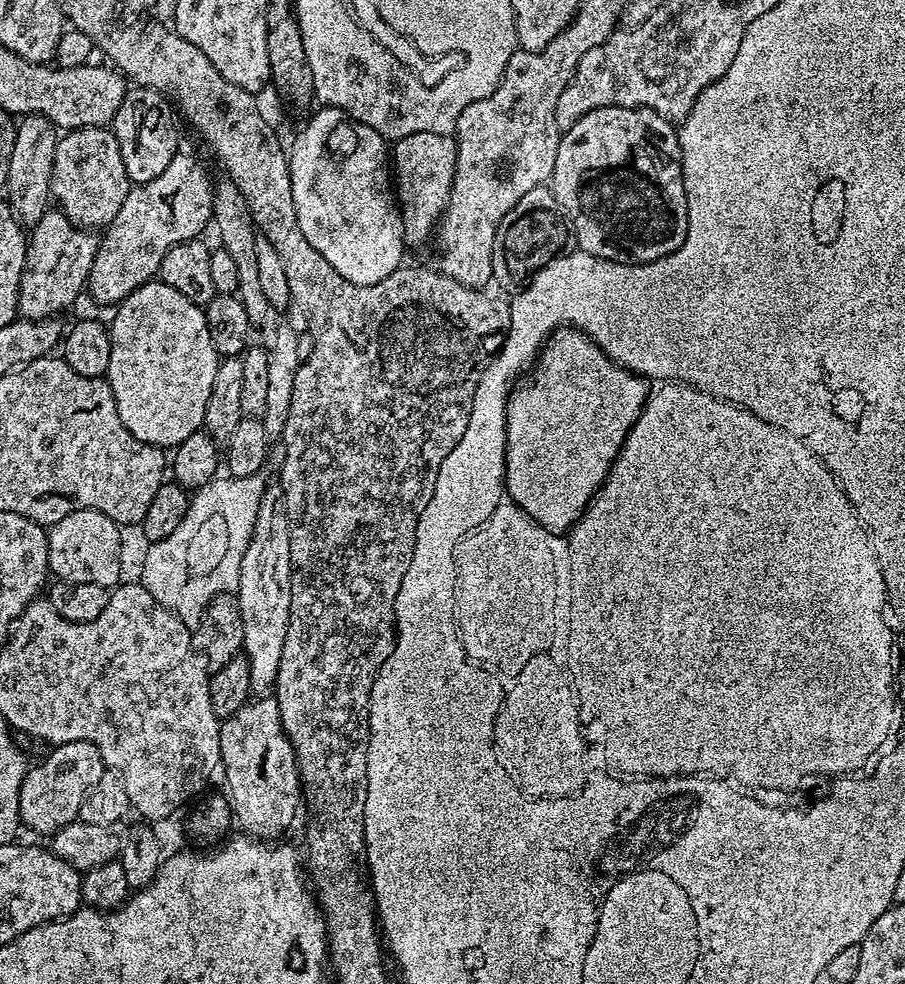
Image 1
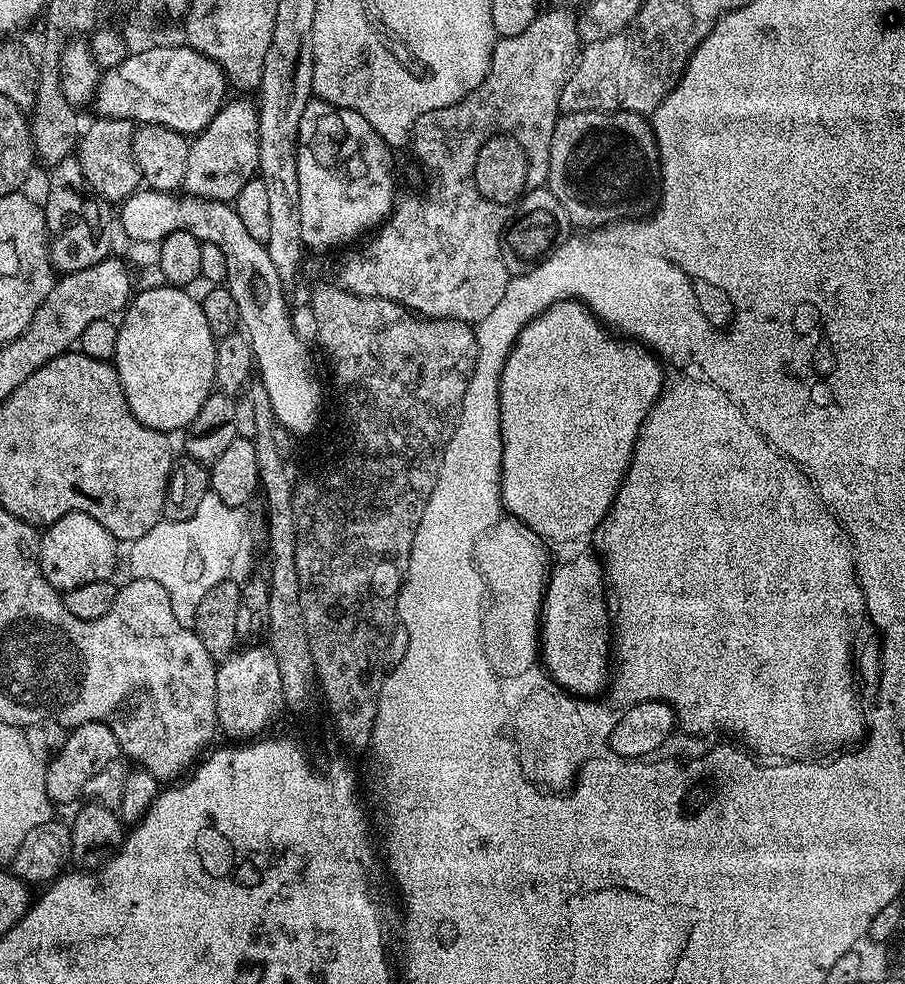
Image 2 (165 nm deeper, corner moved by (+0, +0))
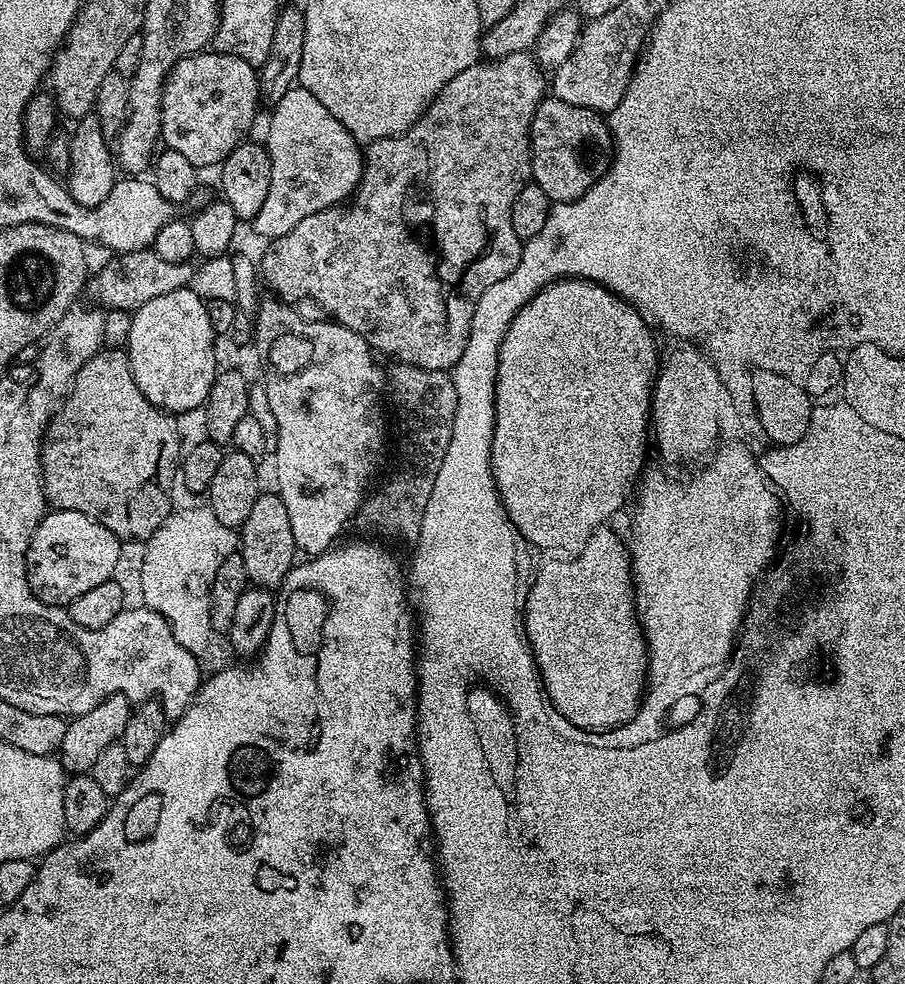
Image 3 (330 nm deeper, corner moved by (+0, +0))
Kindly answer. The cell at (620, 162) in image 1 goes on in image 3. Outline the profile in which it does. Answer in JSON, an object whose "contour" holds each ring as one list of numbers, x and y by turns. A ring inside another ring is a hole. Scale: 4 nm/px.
{"contour":[[555,98,540,101,532,119,532,180,553,202,561,204,582,198,605,176,614,159,612,129,601,113,570,106]]}

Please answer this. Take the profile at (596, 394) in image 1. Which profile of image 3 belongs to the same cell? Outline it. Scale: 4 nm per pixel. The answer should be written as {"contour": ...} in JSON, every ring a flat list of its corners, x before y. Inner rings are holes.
{"contour":[[574,274,571,278,557,280,555,284,547,284,540,289,537,296,526,302,526,306,522,306,522,310,518,310,514,322,510,322,510,330,506,330,506,338,502,338,498,354,492,477,496,479,496,489,500,491,500,498,504,502,510,522,533,549,552,550,557,544,568,546,572,542,587,539,588,532,592,532,592,528,596,528,596,524,600,524,600,520,604,520,604,516,608,516,612,508,619,511,616,504,623,506,630,496,642,472,640,463,644,460,644,439,648,440,650,436,654,381,658,374,663,373,668,347,672,345,672,334,668,334,669,330,666,319,643,309,640,303,631,301,629,296,619,292,618,286,604,284,602,278,594,280,582,274]]}

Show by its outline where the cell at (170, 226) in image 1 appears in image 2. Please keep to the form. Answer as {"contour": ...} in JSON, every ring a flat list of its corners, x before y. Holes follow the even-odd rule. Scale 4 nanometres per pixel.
{"contour":[[229,99,210,124,189,143,190,158,186,158,186,178,183,191,204,200,235,201,238,190,257,175,258,124,260,114,255,103]]}

